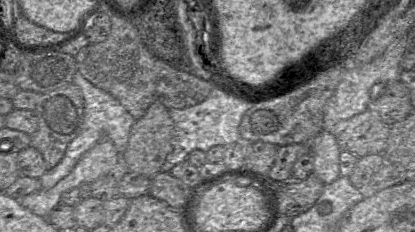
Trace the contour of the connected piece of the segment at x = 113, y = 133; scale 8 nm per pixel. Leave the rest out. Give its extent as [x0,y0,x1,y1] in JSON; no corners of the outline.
[41,71,136,190]

